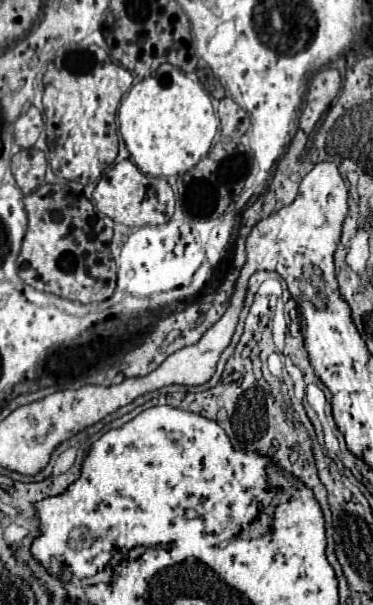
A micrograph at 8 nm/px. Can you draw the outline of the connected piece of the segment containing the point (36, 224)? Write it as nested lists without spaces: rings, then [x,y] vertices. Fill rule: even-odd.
[[[64,183],[42,185],[30,195],[24,197],[24,205],[28,211],[28,231],[22,241],[22,251],[18,255],[20,277],[34,289],[52,293],[78,303],[100,303],[106,301],[116,287],[116,263],[110,253],[112,229],[104,225],[94,205],[82,195],[72,191]]]

